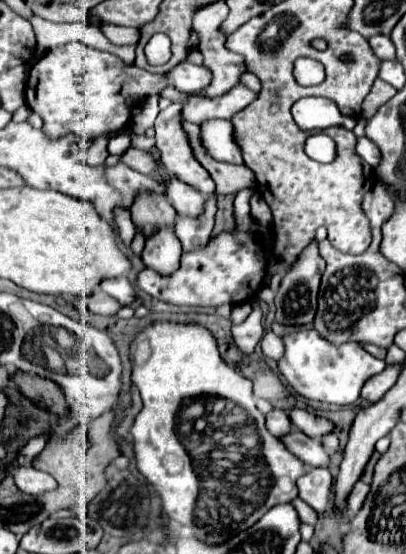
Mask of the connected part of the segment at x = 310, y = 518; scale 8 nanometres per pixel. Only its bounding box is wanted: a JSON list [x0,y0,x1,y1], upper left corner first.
[293,498,317,526]

